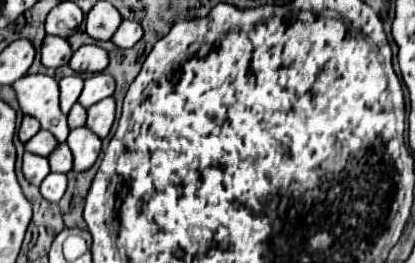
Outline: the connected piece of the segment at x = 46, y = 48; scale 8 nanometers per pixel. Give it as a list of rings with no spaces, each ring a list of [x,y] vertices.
[[[45,36],[41,44],[41,64],[45,68],[59,68],[69,62],[73,50],[65,38],[59,36]]]

